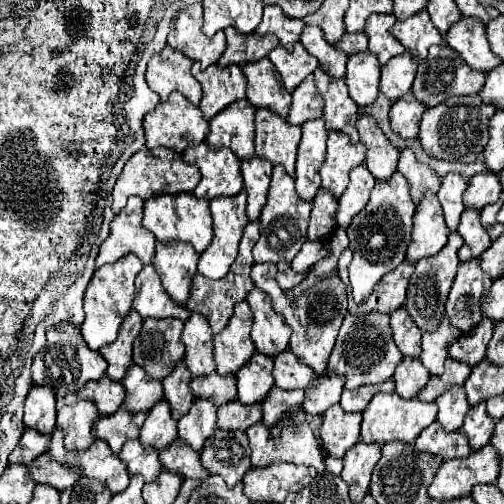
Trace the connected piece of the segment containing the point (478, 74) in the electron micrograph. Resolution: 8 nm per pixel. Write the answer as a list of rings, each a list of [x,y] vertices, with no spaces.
[[[436,45],[428,51],[428,57],[418,63],[418,73],[416,73],[412,91],[426,107],[436,107],[452,95],[474,95],[474,93],[478,93],[484,85],[484,79],[486,79],[486,73],[468,67],[452,47]]]

